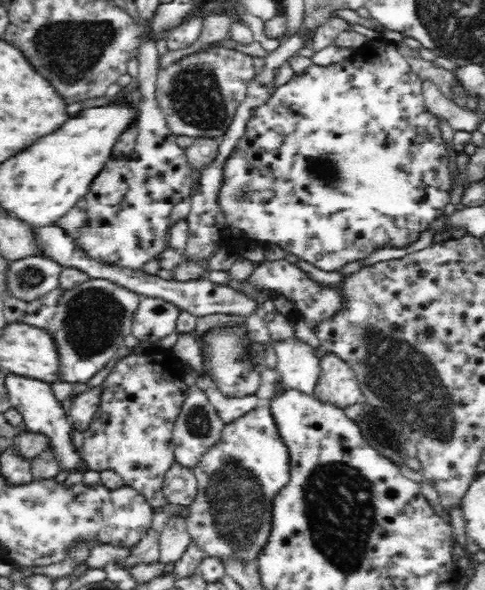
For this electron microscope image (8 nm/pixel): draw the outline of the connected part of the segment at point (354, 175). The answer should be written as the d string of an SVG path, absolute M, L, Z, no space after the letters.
M368 39L355 57L342 58L328 66L310 64L304 72L295 72L288 82L277 86L261 103L249 110L245 131L238 142L234 154L226 162L221 188L221 204L228 215L228 227L242 231L245 243L240 252L250 243L278 246L280 250L295 255L300 261L308 262L324 272L340 273L346 264L363 261L374 250L380 248L406 248L415 242L421 232L431 228L440 218L444 208L450 203L450 196L456 188L456 172L448 156L448 142L442 138L438 127L439 118L426 105L422 92L422 81L417 72L411 70L405 57L398 52L395 44L383 39Z

